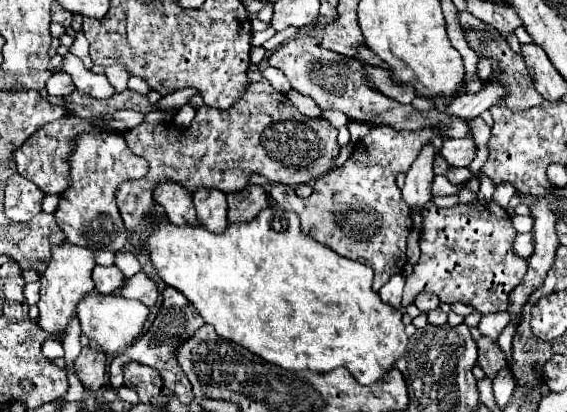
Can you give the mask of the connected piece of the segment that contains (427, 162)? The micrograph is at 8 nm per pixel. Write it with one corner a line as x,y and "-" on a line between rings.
426,145
420,151
416,161
408,169
406,183
402,187
402,197
404,197
406,205
410,207
410,219
414,223
414,229
420,229
420,225
422,225
422,217
420,217
420,213
416,213
416,207
424,207
432,199
430,181
434,179
434,173
432,173
434,153
436,153
436,149
432,145

